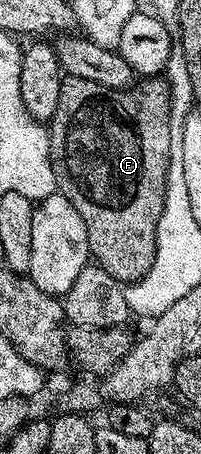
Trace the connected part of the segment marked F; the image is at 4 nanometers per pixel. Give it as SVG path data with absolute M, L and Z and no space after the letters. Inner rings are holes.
M63 77L60 88L60 104L56 104L56 112L50 118L48 129L50 132L50 163L52 172L58 181L57 189L70 201L72 208L80 212L80 220L84 220L84 228L88 228L88 244L90 245L90 257L97 265L104 268L116 279L117 282L129 284L138 282L146 275L148 268L152 266L154 253L156 252L156 236L158 235L158 221L164 208L166 199L166 173L170 167L170 90L162 80L146 80L139 90L127 88L125 90L109 90L107 86L84 80L83 78Z

